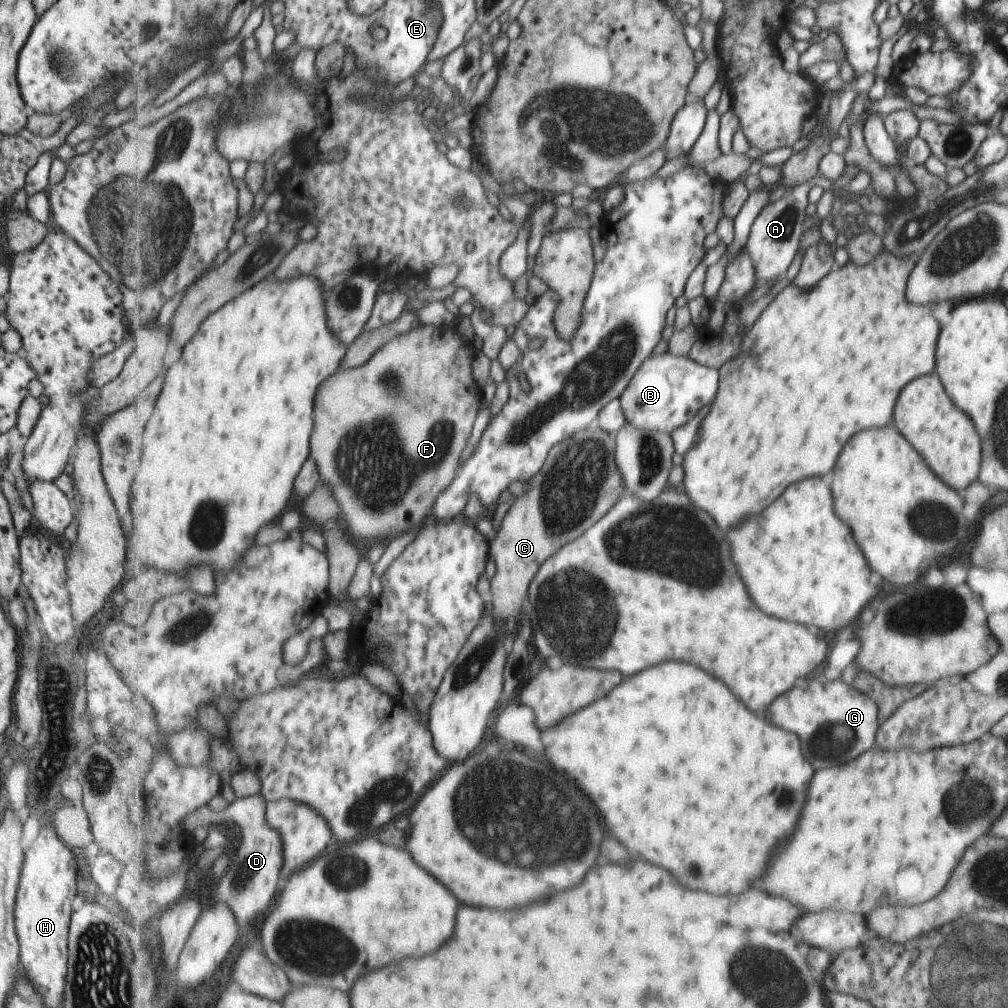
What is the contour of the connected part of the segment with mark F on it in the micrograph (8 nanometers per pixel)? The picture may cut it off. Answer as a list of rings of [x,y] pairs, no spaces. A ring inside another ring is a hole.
[[[419,325],[412,331],[394,335],[387,344],[384,344],[367,364],[360,367],[349,367],[339,370],[335,375],[325,379],[317,391],[316,426],[313,429],[312,459],[315,459],[320,470],[323,482],[331,488],[344,510],[346,530],[357,538],[377,538],[390,540],[415,527],[422,527],[430,520],[436,500],[450,487],[461,464],[461,457],[468,440],[476,426],[476,418],[482,411],[483,387],[477,384],[477,376],[473,376],[473,368],[477,368],[477,356],[481,356],[481,347],[477,343],[468,341],[455,325]]]

